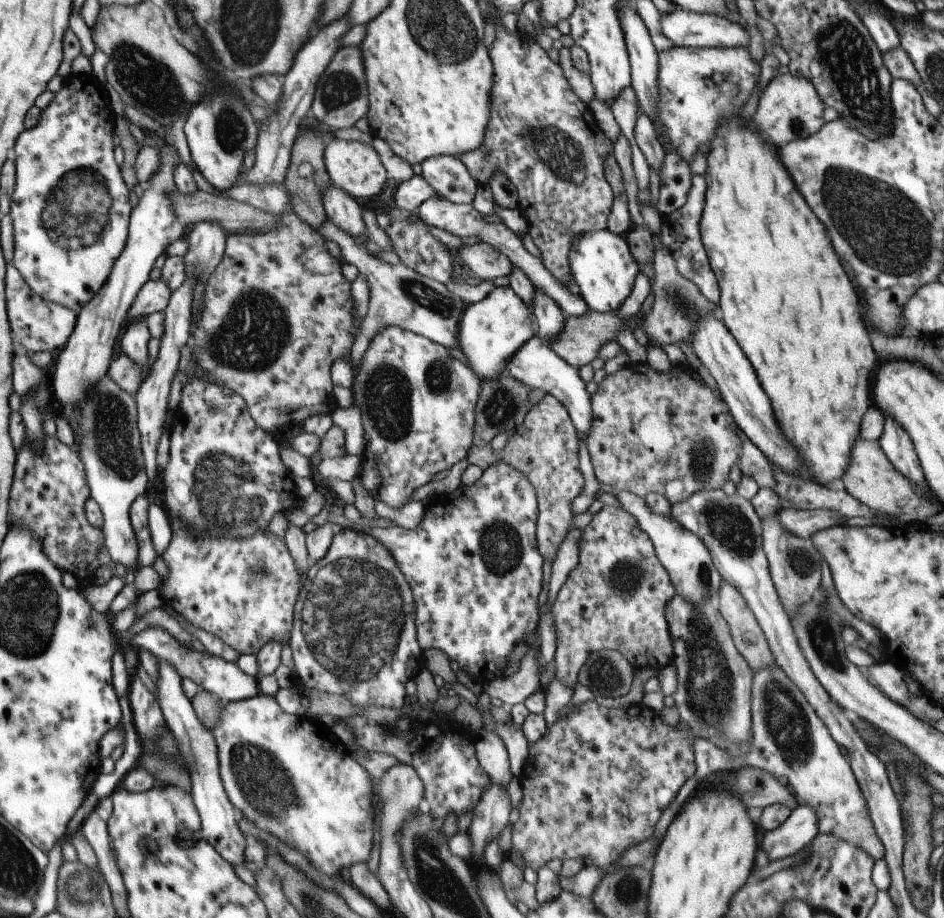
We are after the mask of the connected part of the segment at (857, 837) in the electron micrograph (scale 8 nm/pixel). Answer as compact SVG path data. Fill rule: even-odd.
M778 665L771 668L765 666L752 672L750 718L752 736L747 754L731 754L731 757L725 750L715 748L711 742L694 737L691 748L695 773L684 782L673 802L657 817L652 833L656 845L659 845L667 826L701 778L714 771L725 772L749 766L763 770L775 779L783 776L796 802L809 804L809 808L813 808L817 816L818 834L829 832L835 838L857 846L865 854L869 854L873 861L884 859L885 848L875 834L847 756L839 752L838 744L833 742L825 724L815 715L803 694L791 684Z

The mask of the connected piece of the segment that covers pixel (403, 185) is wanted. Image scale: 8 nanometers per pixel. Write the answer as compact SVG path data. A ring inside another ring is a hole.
M411 176L405 182L397 183L392 194L391 203L399 210L413 213L427 198L441 198L425 180L419 176Z

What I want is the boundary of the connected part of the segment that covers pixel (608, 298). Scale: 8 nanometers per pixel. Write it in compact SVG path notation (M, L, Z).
M606 229L591 230L573 236L568 250L569 276L579 288L580 297L585 305L597 313L613 313L617 310L621 302L629 296L633 288L633 280L639 272L624 236L612 234Z

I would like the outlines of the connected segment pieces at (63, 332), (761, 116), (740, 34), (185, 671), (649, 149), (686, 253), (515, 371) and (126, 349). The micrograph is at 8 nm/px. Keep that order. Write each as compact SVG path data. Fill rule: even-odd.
M6 264L4 278L4 299L10 330L27 352L45 351L56 354L69 338L76 321L76 312L57 303L43 300L27 286L19 271L12 264Z
M789 73L776 75L759 93L759 106L753 114L753 124L765 142L781 146L814 134L824 124L823 102L817 98L815 88L803 78L790 76Z
M680 8L669 13L661 13L657 30L674 47L731 48L731 46L747 46L749 38L745 28L739 26L737 22L729 22L727 18L715 14L687 12Z
M147 628L139 632L131 640L132 646L138 650L143 648L161 661L170 663L170 665L177 671L177 674L183 678L190 678L203 691L212 693L221 702L228 703L231 701L245 700L249 695L257 694L257 679L247 676L244 672L239 670L239 667L232 662L223 660L218 656L204 652L199 652L193 647L179 643L175 637L161 628Z
M644 113L637 114L633 137L635 138L636 146L647 162L647 167L649 170L656 171L659 176L664 151L659 140L657 140L656 130L651 124L651 120Z
M692 175L689 182L689 190L685 196L685 202L671 214L663 214L660 216L659 244L669 252L673 258L675 268L679 275L689 282L693 282L695 287L711 302L718 304L719 288L715 276L709 268L708 259L702 246L700 233L698 230L698 222L704 206L704 194L706 190L705 178L702 176Z
M534 335L515 352L515 356L509 358L509 362L505 364L505 371L529 390L539 389L546 395L553 396L567 412L576 435L585 439L585 434L589 430L589 422L591 422L590 396L585 390L584 383L577 376L575 368L568 366L549 346L543 344L543 341Z
M137 320L126 324L125 332L121 334L121 340L119 340L121 354L125 355L141 371L145 372L143 380L151 365L146 349L150 337L144 321Z

